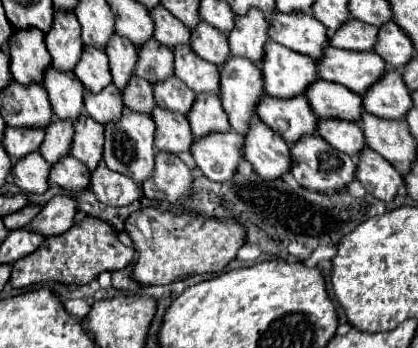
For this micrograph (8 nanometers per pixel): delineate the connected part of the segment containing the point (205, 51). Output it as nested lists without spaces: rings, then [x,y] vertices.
[[[202,21],[196,29],[192,29],[192,41],[190,47],[206,61],[222,67],[230,59],[230,47],[228,47],[228,37]]]

